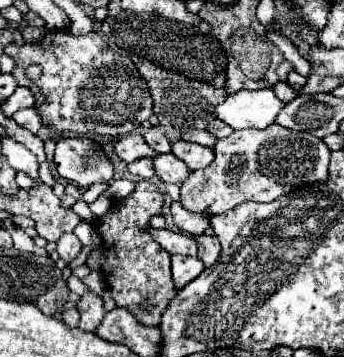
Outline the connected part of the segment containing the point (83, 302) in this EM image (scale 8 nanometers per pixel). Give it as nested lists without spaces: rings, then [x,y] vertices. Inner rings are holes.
[[[94,292],[90,294],[84,294],[80,300],[78,300],[78,310],[80,310],[80,324],[78,328],[84,330],[84,332],[94,332],[102,318],[104,318],[104,304],[102,304],[102,298]]]

